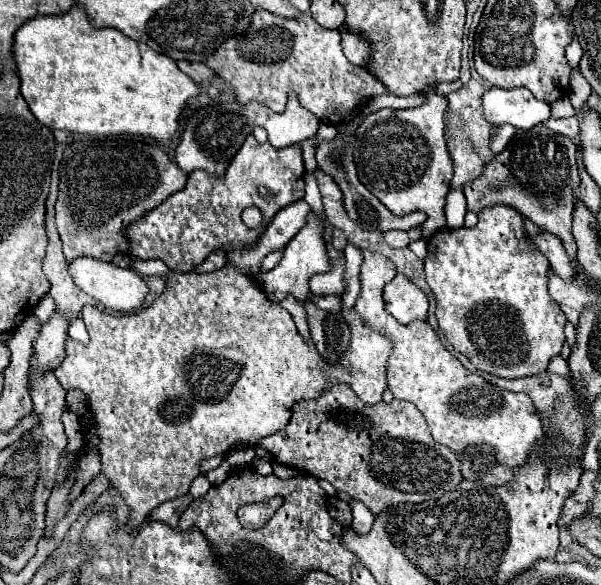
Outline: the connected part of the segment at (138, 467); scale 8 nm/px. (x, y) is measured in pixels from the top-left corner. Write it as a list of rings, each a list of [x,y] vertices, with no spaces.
[[[227,265],[225,269],[219,269],[219,271],[211,271],[211,273],[169,273],[167,277],[167,285],[165,285],[165,291],[161,293],[161,297],[157,297],[157,301],[147,307],[147,309],[141,309],[137,313],[131,313],[131,315],[109,315],[105,311],[99,311],[97,307],[93,305],[85,305],[83,311],[81,311],[81,319],[85,321],[87,325],[87,331],[89,331],[89,345],[81,345],[79,341],[67,341],[65,343],[65,359],[63,363],[55,369],[55,377],[59,379],[61,387],[65,391],[69,389],[79,389],[85,393],[87,397],[87,423],[81,427],[81,433],[85,435],[85,445],[87,445],[87,455],[89,453],[99,453],[99,459],[101,459],[101,475],[105,475],[109,479],[109,485],[111,489],[115,489],[121,499],[125,501],[125,505],[129,507],[129,529],[139,529],[143,523],[147,523],[147,517],[149,513],[159,507],[161,503],[165,501],[171,501],[171,499],[177,499],[177,497],[183,497],[193,479],[203,475],[201,473],[201,461],[203,459],[209,459],[209,457],[215,457],[215,455],[225,455],[229,449],[237,447],[237,445],[255,445],[257,441],[255,439],[263,439],[263,437],[269,437],[273,435],[275,431],[283,429],[287,423],[289,423],[289,417],[291,417],[291,405],[299,399],[315,399],[319,397],[325,389],[327,389],[327,383],[333,383],[333,381],[341,381],[341,383],[347,383],[363,403],[377,403],[381,401],[381,393],[383,389],[387,387],[385,383],[385,367],[387,367],[387,359],[389,355],[393,353],[393,343],[389,343],[389,339],[385,339],[385,335],[381,335],[381,331],[377,329],[371,329],[363,323],[361,315],[357,315],[357,311],[351,308],[342,308],[342,315],[349,327],[351,327],[351,345],[349,345],[349,351],[345,353],[343,357],[343,363],[337,363],[337,365],[329,365],[325,363],[317,351],[315,351],[315,345],[307,345],[303,341],[303,337],[299,335],[295,323],[293,323],[293,317],[279,305],[271,303],[265,293],[261,291],[261,287],[257,287],[255,279],[249,277],[249,275],[241,275],[239,271],[233,269],[233,265]]]

